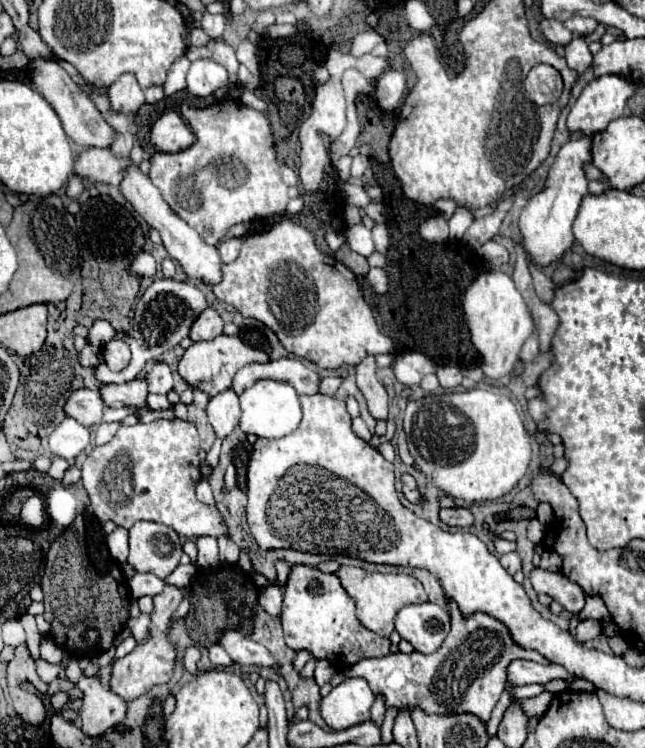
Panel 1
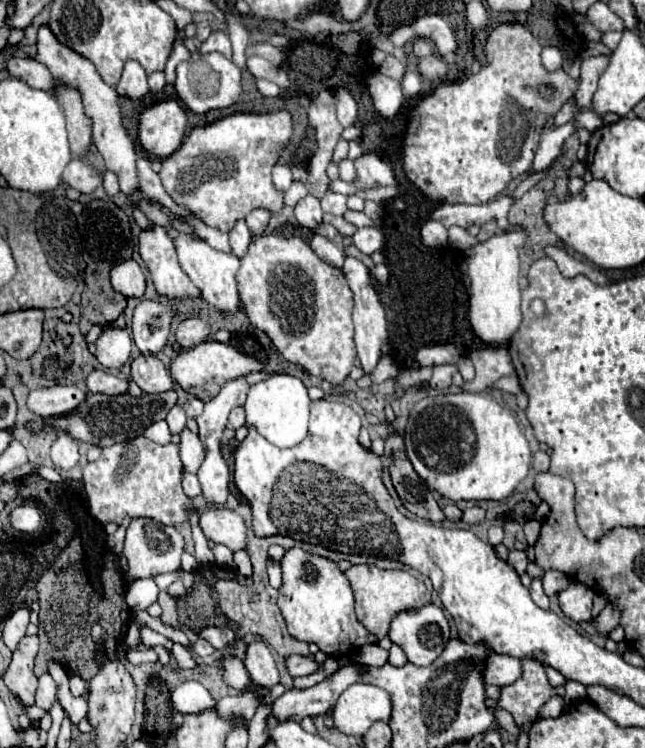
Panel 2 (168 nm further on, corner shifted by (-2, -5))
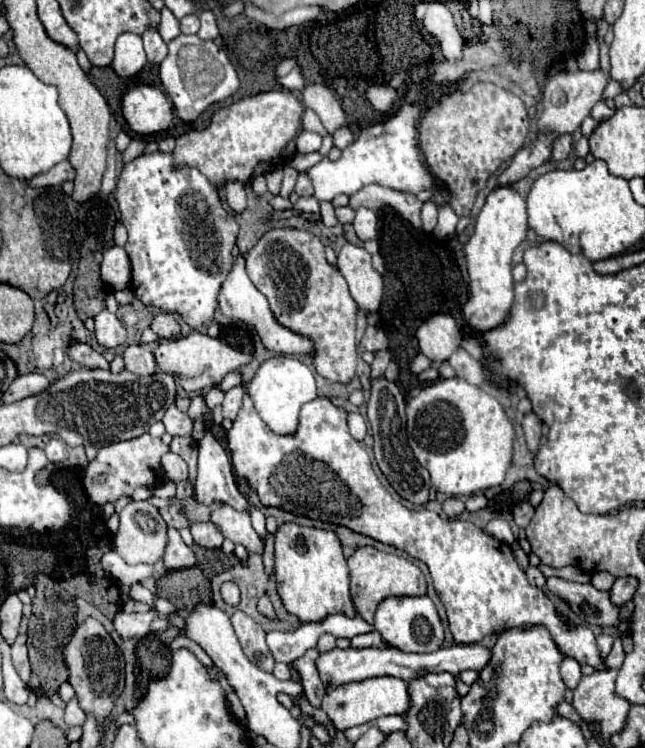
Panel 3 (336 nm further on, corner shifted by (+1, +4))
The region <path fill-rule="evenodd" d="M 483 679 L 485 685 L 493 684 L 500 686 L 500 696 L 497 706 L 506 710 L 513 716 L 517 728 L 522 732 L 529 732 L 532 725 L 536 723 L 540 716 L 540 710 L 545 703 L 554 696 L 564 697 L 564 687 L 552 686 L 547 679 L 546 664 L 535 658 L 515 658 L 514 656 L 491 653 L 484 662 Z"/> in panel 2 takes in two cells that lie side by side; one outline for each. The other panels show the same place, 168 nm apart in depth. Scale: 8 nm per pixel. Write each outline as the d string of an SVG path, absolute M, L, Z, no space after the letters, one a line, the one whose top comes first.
M491 653L484 662L483 679L485 685L507 686L520 678L521 660L514 656Z
M521 659L522 674L515 682L500 689L497 706L513 716L517 728L529 732L540 716L540 710L554 696L564 697L564 687L552 686L547 679L546 664L539 659Z

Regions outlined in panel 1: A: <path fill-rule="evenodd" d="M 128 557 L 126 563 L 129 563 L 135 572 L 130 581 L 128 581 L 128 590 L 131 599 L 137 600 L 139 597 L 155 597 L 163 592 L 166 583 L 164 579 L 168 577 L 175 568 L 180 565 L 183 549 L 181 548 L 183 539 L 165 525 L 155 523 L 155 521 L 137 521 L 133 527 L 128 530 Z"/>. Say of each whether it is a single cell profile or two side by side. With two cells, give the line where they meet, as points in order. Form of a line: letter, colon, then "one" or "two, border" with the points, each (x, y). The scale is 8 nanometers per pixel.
A: two, border (136, 572), (152, 572), (163, 580)

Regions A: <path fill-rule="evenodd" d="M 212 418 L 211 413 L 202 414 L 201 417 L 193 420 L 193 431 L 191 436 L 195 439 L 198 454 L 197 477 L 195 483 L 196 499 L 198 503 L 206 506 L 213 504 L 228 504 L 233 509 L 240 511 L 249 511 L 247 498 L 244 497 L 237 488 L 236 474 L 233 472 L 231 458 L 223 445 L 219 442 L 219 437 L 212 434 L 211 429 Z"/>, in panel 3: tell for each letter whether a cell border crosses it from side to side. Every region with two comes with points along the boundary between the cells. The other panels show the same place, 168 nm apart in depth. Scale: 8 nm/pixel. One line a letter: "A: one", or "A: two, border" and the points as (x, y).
A: one

